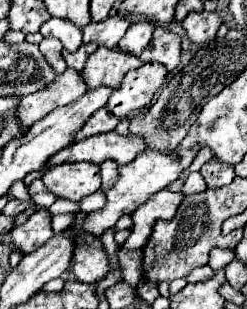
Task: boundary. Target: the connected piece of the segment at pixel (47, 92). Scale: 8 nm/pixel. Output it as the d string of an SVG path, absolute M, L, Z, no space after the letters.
M68 67L50 85L46 85L46 89L40 89L38 93L32 93L32 95L26 95L20 99L20 105L16 107L18 121L22 123L22 127L30 127L36 121L40 121L42 117L46 117L46 113L50 113L50 109L68 105L70 101L84 95L86 89L88 87L86 87L82 75Z

